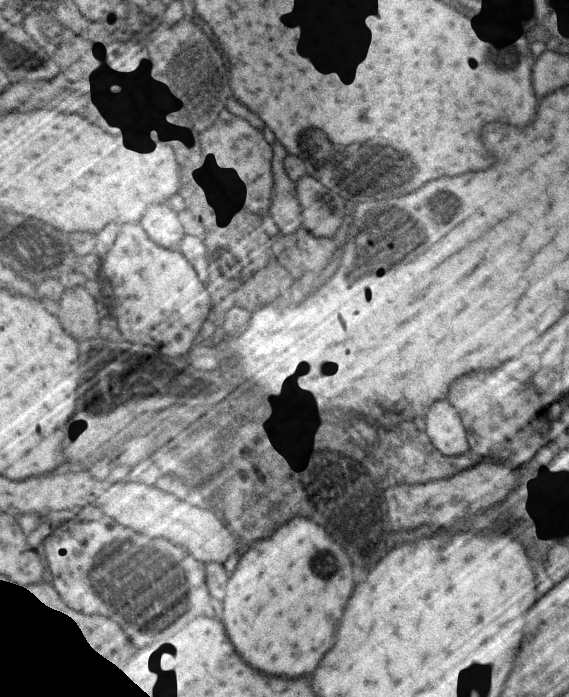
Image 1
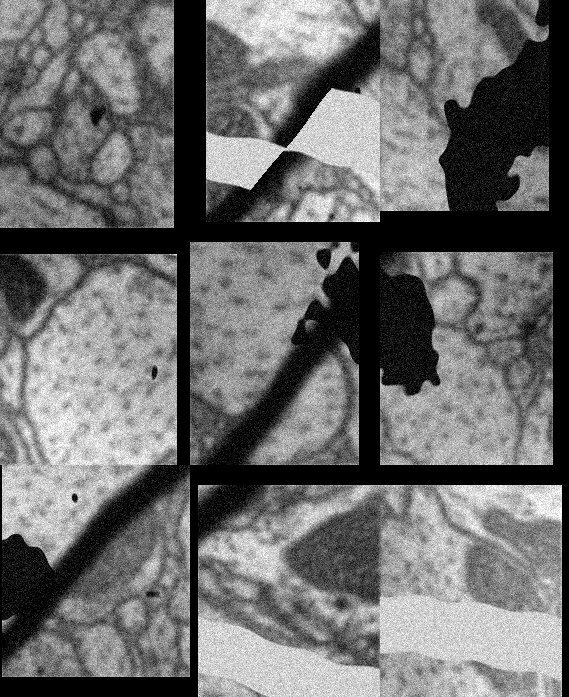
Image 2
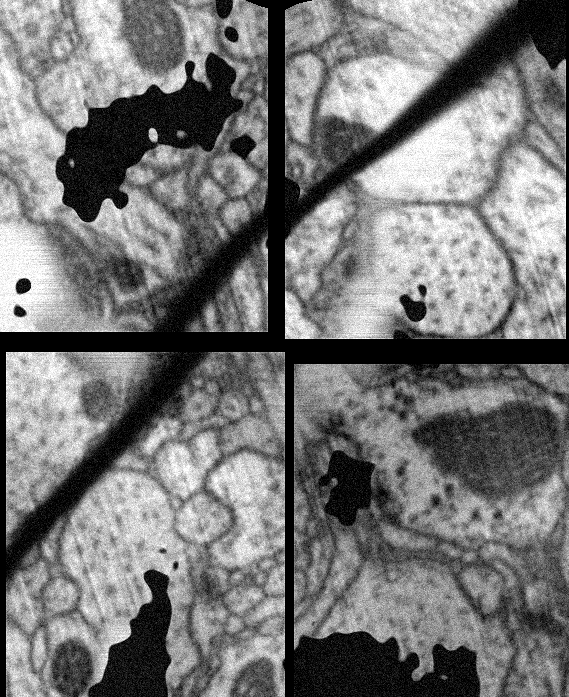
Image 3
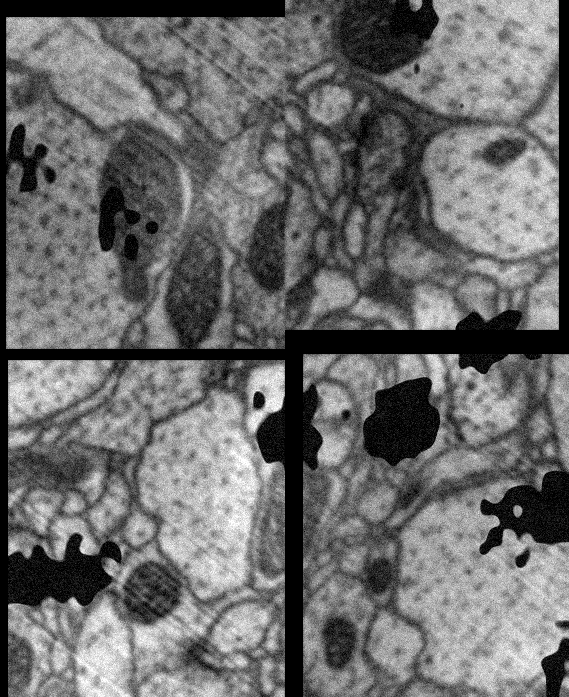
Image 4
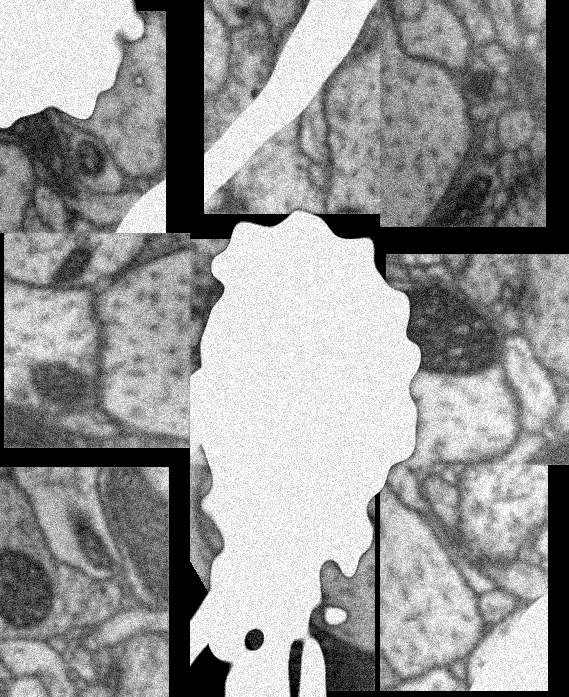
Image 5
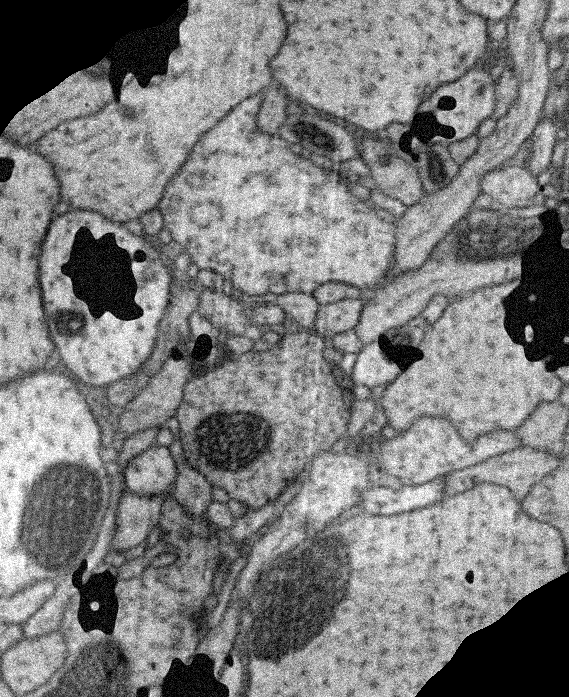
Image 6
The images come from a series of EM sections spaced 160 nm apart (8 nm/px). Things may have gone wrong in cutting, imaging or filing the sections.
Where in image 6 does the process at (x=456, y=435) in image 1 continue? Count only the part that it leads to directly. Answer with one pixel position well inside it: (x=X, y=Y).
(x=151, y=473)

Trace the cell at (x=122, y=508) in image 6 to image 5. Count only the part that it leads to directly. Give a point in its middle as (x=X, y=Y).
(x=24, y=655)

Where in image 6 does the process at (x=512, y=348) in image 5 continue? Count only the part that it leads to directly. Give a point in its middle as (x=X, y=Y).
(x=16, y=611)

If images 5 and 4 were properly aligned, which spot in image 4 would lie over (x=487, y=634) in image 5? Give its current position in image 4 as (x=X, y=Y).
(x=520, y=250)

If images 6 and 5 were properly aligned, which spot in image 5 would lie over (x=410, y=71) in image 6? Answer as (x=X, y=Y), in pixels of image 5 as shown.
(x=398, y=95)

